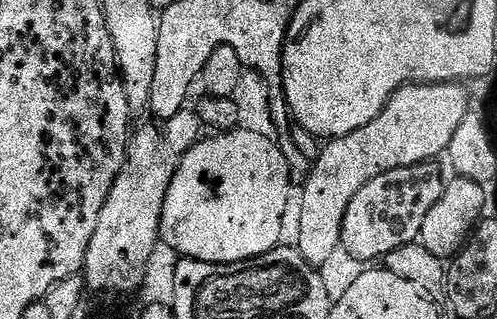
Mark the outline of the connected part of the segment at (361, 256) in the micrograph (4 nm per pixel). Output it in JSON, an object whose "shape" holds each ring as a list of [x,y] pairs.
{"shape":[[[433,162],[412,164],[371,178],[371,182],[367,182],[347,206],[341,231],[344,251],[349,251],[357,260],[377,262],[380,256],[389,256],[407,247],[413,239],[416,241],[423,230],[424,219],[446,188],[446,177],[441,177],[435,165]]]}

